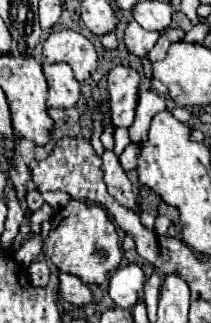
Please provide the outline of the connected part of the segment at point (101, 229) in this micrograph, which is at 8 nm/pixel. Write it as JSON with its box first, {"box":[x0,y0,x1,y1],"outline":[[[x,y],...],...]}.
{"box":[45,199,123,285],"outline":[[[71,199],[53,215],[45,249],[59,271],[77,275],[85,285],[103,285],[107,277],[119,267],[123,257],[119,235],[109,213],[101,205],[87,205],[79,199]]]}

